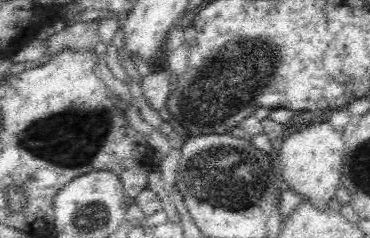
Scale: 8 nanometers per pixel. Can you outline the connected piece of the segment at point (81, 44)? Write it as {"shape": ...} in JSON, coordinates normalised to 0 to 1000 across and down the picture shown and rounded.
{"shape":[[[254,76],[178,105],[162,134],[132,151],[122,181],[127,218],[151,227],[173,202],[195,210],[251,210],[273,176],[268,147],[268,92],[286,76]]]}

